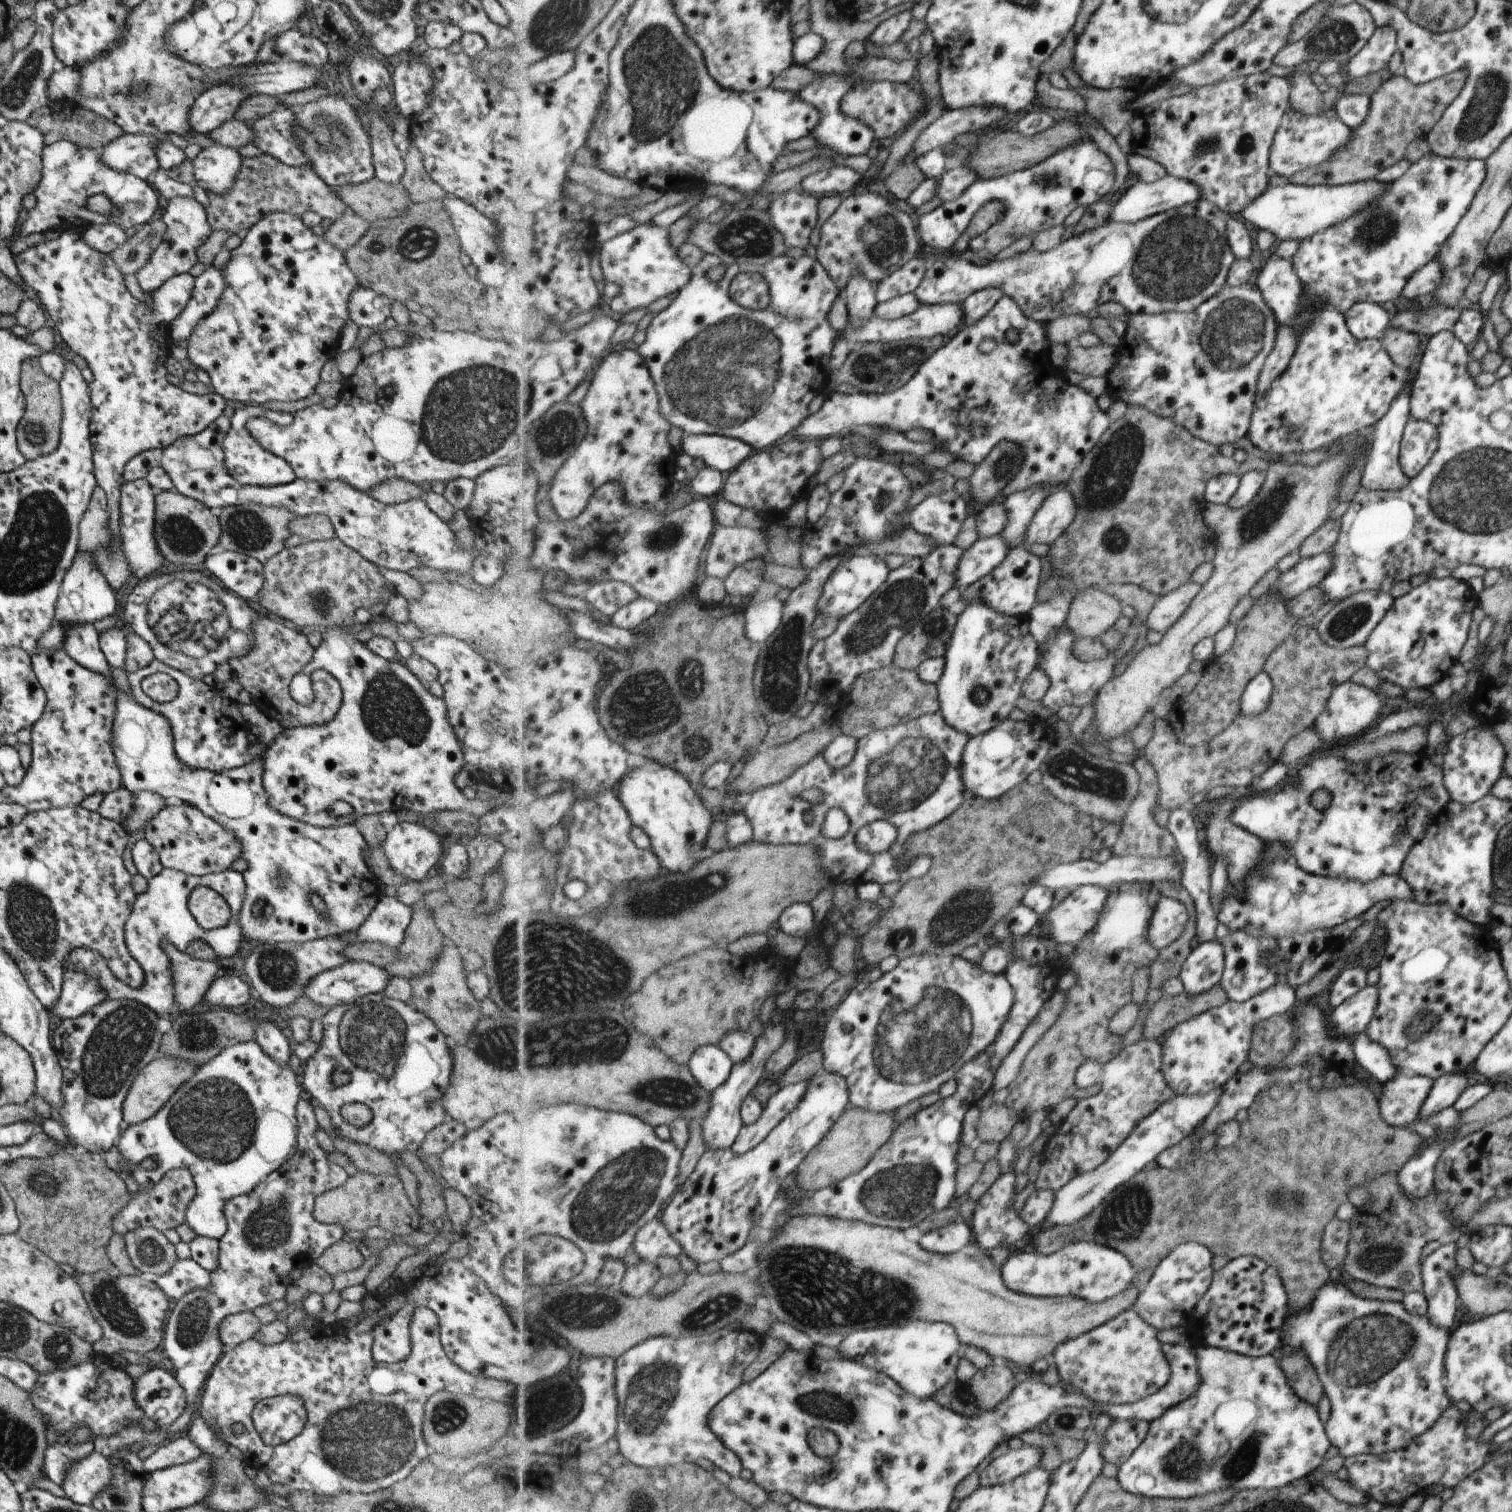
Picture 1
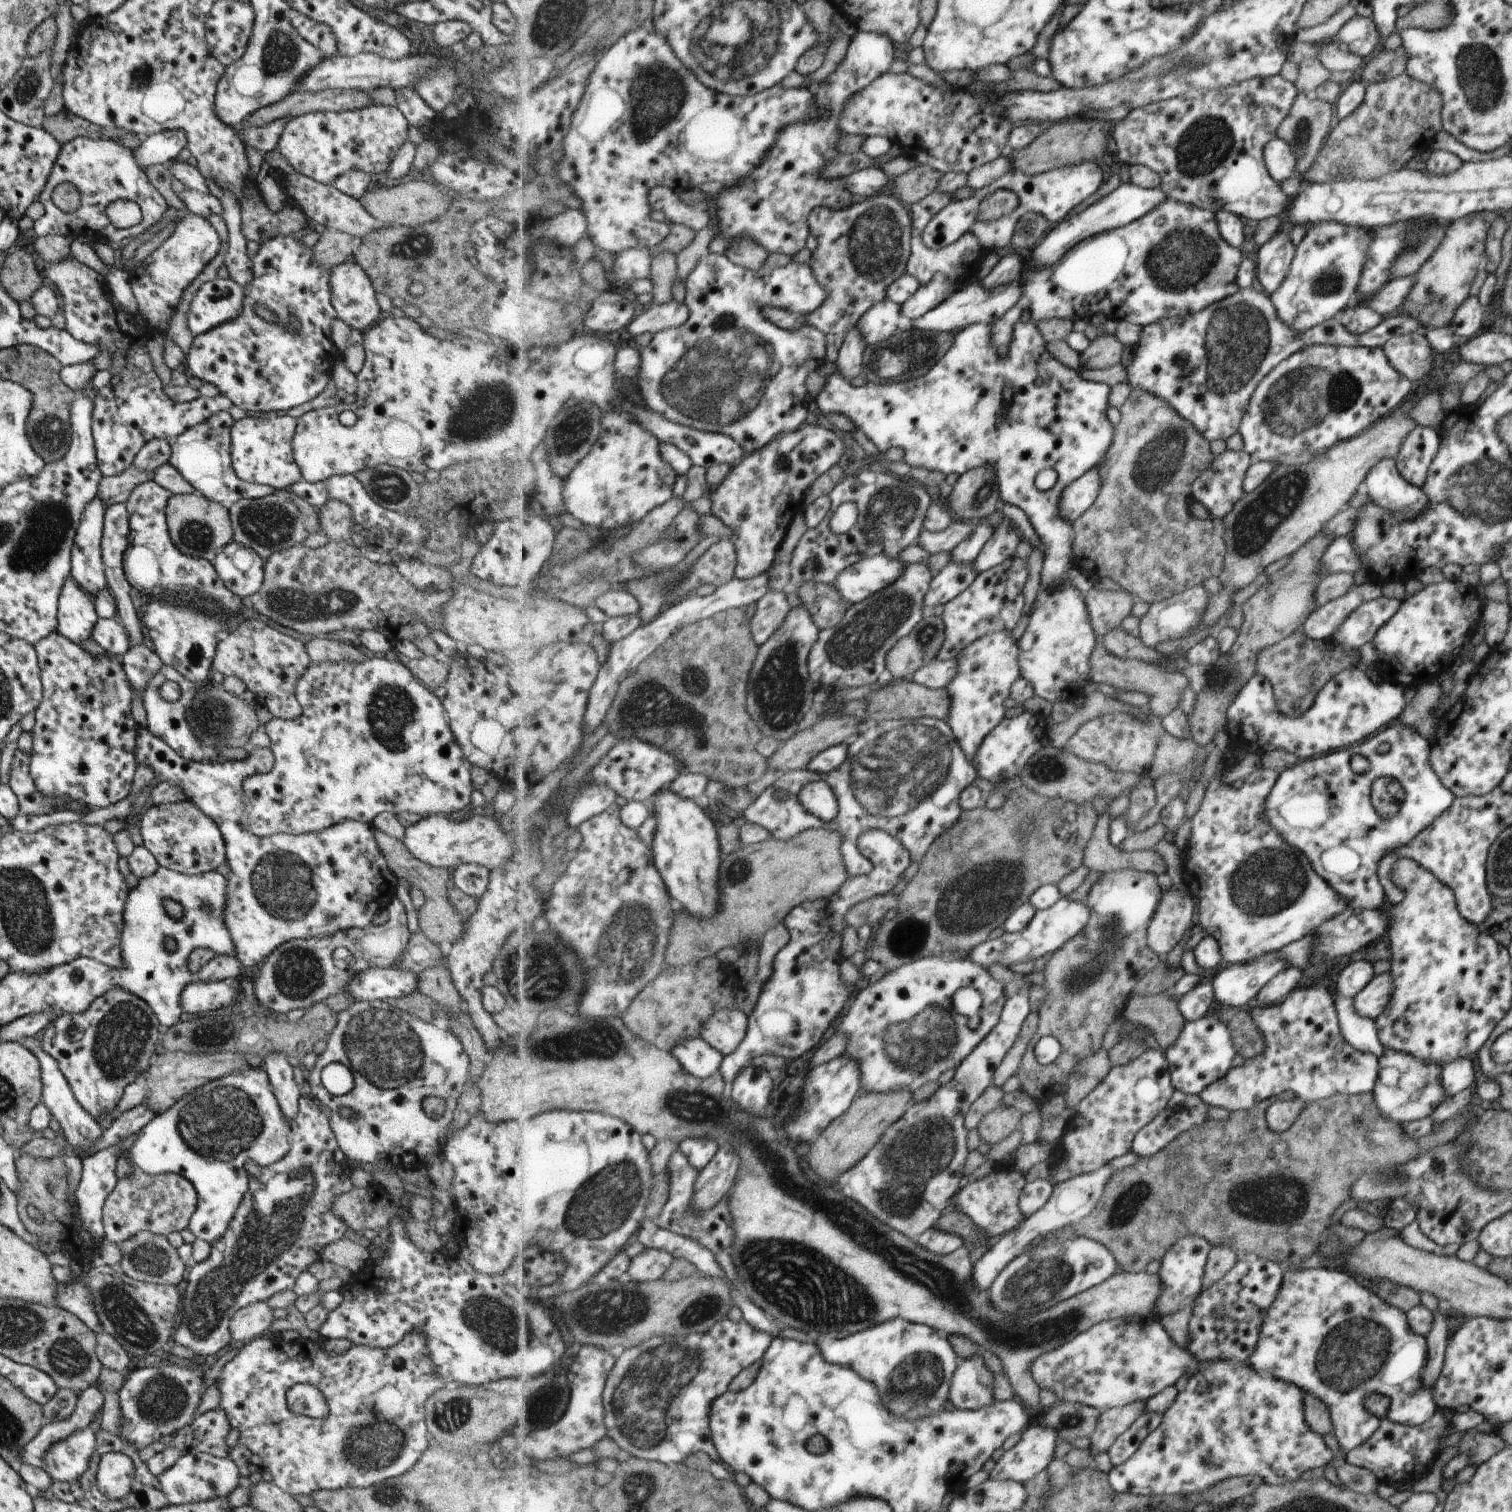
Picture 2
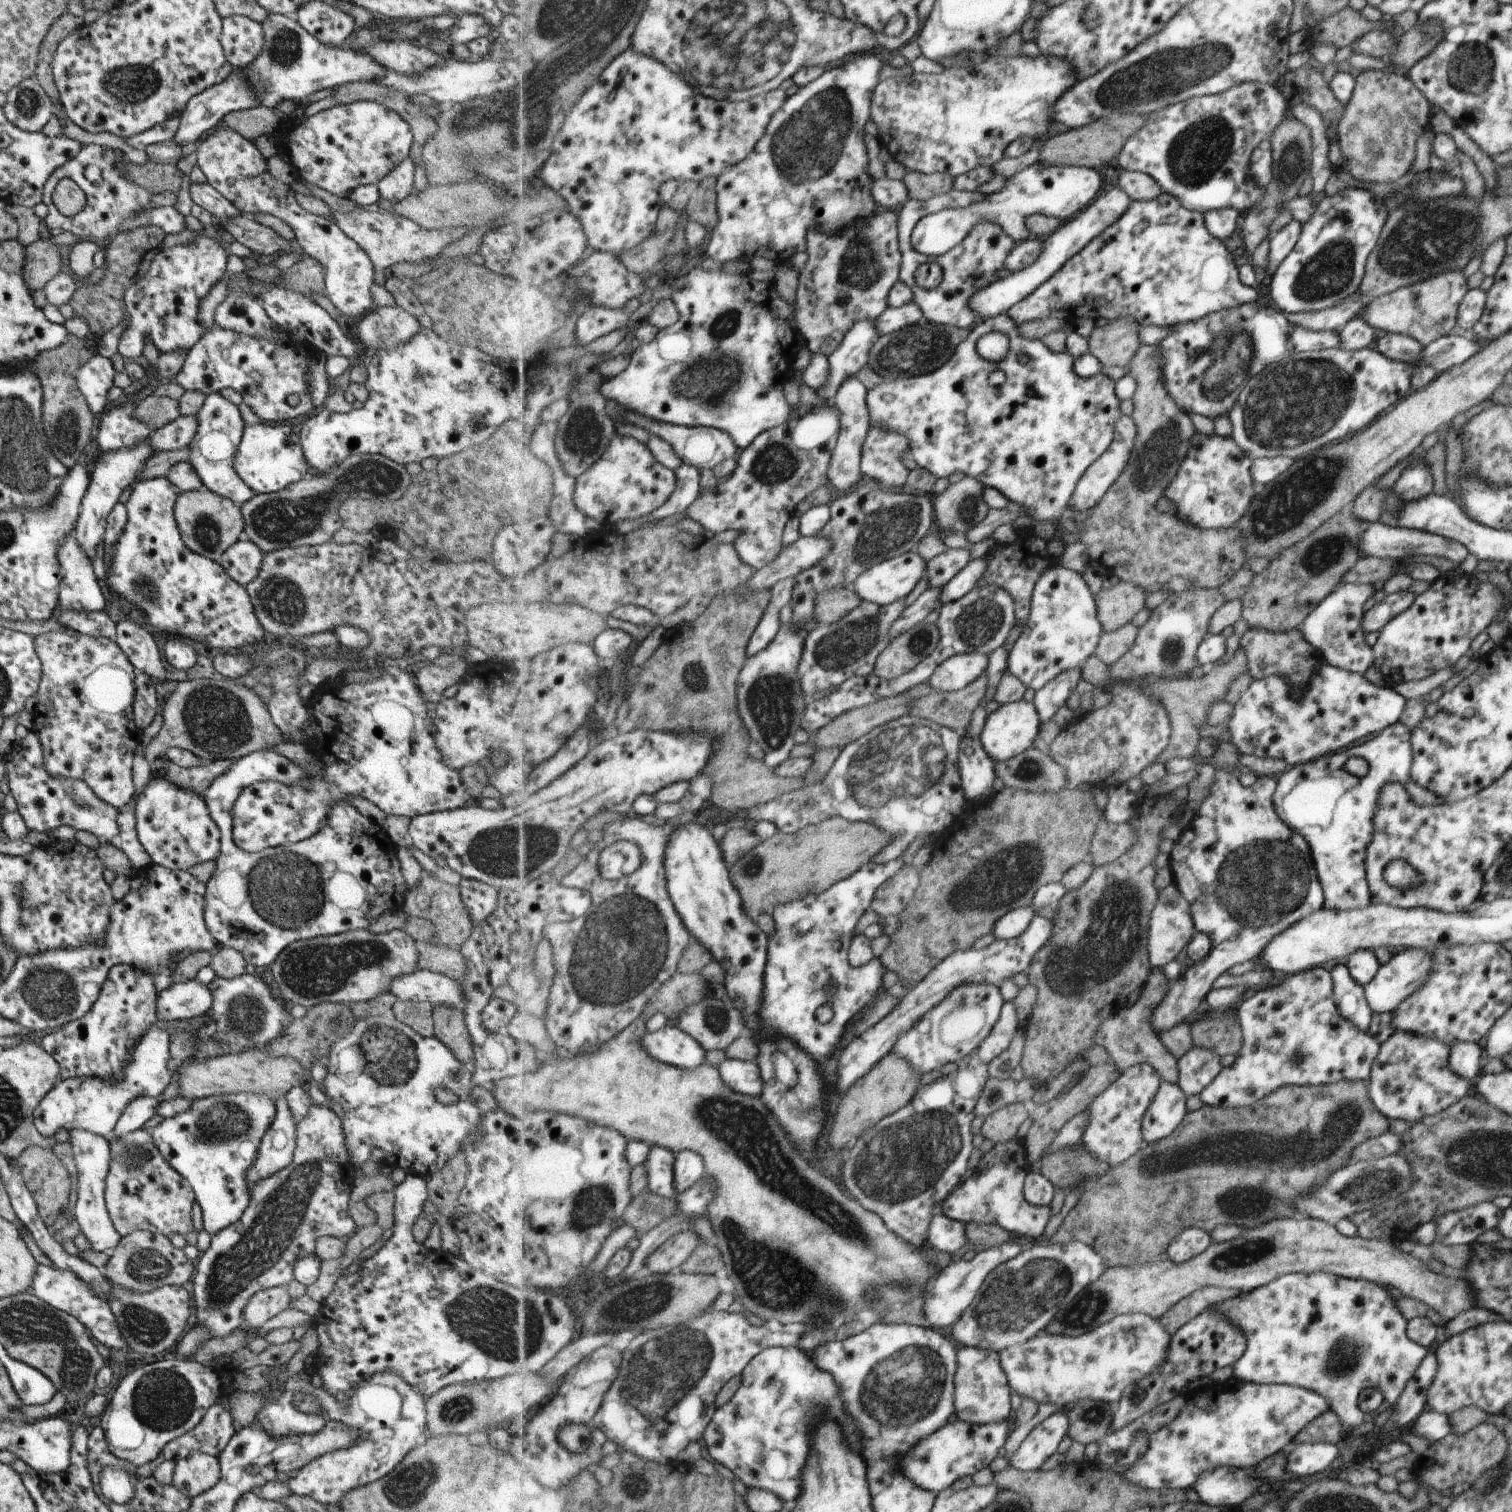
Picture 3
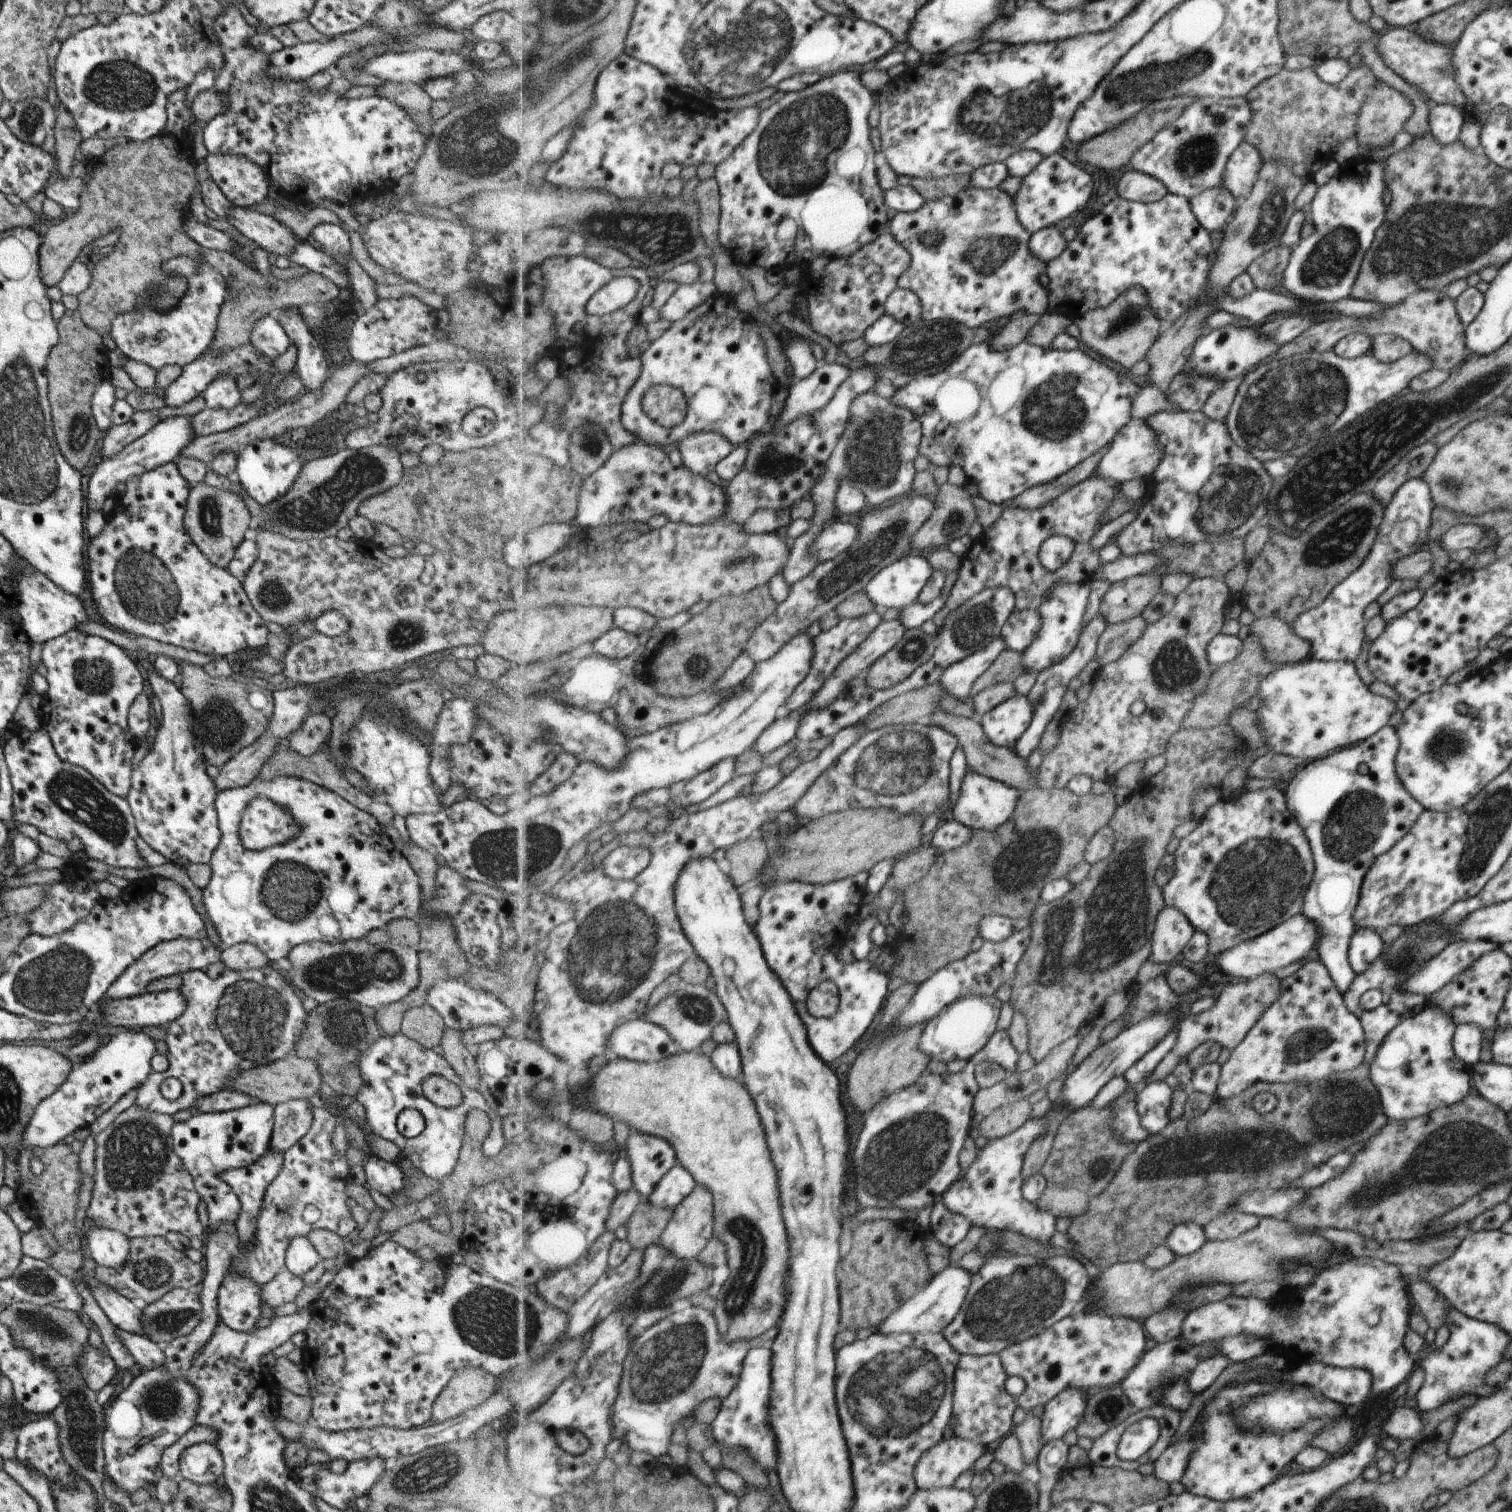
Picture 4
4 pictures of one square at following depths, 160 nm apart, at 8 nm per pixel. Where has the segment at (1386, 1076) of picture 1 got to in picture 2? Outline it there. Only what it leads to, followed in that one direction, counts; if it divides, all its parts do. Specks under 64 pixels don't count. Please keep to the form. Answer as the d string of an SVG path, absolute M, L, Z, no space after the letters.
M1336 995L1336 1017L1340 1032L1353 1048L1361 1052L1373 1053L1378 1059L1384 1047L1380 1043L1375 1020L1360 1015L1352 1004L1353 1000L1343 995Z

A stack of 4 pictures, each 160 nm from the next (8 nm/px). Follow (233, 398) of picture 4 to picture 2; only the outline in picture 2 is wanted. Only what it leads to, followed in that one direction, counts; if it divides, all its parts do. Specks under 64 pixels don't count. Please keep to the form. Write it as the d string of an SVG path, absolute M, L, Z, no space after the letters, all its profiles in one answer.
M219 411L199 424L187 427L171 440L167 463L206 499L223 505L226 509L241 499L254 499L271 494L274 488L257 483L246 483L235 476L230 461L230 428L234 420L227 411Z

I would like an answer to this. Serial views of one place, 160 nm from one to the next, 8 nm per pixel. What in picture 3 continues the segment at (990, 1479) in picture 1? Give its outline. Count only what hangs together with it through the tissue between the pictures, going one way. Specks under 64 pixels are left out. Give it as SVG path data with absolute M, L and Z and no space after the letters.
M1058 1408L1035 1426L1019 1450L1009 1459L1009 1466L1022 1471L1034 1471L1041 1468L1051 1454L1058 1452L1059 1445L1070 1429L1067 1411L1068 1409Z

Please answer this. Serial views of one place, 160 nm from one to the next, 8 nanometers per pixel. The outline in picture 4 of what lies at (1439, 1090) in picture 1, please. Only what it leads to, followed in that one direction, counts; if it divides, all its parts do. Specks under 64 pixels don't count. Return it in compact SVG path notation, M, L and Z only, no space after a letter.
M1460 1024L1454 1027L1452 1049L1462 1064L1469 1068L1479 1058L1479 1049L1483 1046L1481 1028L1474 1024Z

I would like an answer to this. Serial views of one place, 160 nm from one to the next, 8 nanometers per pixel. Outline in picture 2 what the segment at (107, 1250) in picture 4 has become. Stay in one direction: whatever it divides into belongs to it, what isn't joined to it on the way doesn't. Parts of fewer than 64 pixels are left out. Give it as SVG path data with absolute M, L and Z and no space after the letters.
M30 1037L25 1040L27 1047L36 1057L38 1063L40 1064L40 1081L42 1084L41 1098L40 1102L43 1103L47 1110L49 1110L50 1115L57 1120L62 1131L62 1136L72 1150L77 1154L73 1154L81 1160L87 1158L87 1150L90 1148L90 1145L96 1143L101 1136L102 1129L94 1121L92 1116L89 1116L81 1106L77 1104L65 1077L61 1074L61 1071L57 1068L57 1063L51 1056L49 1056L43 1049L36 1049L31 1046L31 1041L35 1038Z

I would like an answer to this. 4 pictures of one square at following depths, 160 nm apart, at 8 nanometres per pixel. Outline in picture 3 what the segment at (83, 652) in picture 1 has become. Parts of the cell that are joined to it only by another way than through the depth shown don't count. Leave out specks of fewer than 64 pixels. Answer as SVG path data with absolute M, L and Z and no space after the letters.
M74 528L71 529L59 542L56 548L56 559L59 565L60 581L58 584L58 602L62 607L84 611L101 611L109 604L102 584L93 575L90 560L84 555L76 539Z

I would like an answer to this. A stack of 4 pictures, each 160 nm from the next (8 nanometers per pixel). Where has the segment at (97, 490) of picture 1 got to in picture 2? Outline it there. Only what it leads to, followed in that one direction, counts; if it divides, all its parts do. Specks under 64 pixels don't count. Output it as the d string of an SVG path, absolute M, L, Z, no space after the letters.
M131 464L118 475L102 476L98 484L97 496L104 502L105 506L123 504L138 484L151 481L153 475L154 471L138 469Z

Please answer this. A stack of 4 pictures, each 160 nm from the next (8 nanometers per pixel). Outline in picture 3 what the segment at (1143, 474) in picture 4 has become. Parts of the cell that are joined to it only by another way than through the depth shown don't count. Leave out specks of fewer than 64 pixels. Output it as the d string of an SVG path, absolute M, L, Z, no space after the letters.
M1123 415L1118 421L1116 431L1114 434L1113 442L1103 453L1103 456L1096 460L1088 469L1087 472L1081 477L1081 480L1076 486L1074 495L1072 496L1072 509L1075 511L1083 512L1089 510L1095 504L1107 496L1112 486L1117 482L1118 478L1123 474L1123 471L1129 464L1133 449L1136 445L1138 437L1138 426L1132 415Z

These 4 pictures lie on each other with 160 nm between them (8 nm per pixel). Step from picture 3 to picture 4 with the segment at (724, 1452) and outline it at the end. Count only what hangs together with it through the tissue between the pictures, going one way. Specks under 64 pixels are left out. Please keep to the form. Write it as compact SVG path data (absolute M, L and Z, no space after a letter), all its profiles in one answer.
M753 1347L744 1360L744 1370L740 1383L724 1400L717 1418L711 1424L711 1433L718 1443L727 1446L740 1446L749 1450L761 1468L770 1468L776 1472L778 1465L777 1440L769 1426L769 1400L771 1400L771 1356L769 1348Z

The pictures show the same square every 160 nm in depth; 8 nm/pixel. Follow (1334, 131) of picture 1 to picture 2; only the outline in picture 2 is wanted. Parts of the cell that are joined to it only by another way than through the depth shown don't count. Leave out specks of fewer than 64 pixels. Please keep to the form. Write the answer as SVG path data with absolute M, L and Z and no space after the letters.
M1279 137L1269 140L1264 148L1263 157L1269 176L1277 184L1280 184L1285 178L1293 176L1295 160L1292 150L1284 140L1281 140Z

